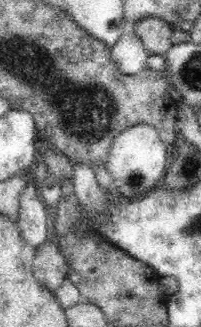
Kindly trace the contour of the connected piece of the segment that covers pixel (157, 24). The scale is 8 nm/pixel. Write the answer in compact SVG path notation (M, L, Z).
M147 16L132 23L130 29L143 41L147 55L166 55L172 47L174 28L164 19Z

